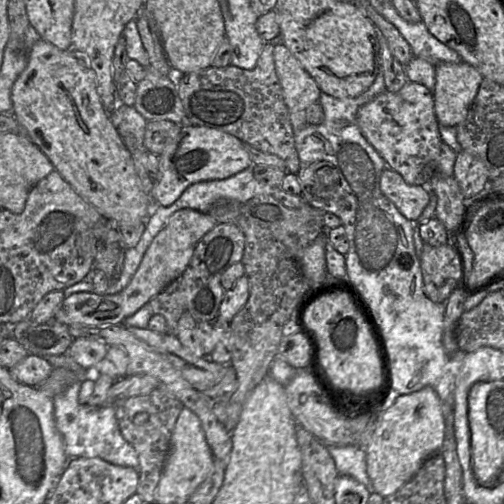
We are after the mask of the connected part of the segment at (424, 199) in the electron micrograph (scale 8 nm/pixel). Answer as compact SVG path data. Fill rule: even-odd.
M387 167L380 177L380 189L410 221L419 219L430 203L430 191L426 186L410 185L398 172Z

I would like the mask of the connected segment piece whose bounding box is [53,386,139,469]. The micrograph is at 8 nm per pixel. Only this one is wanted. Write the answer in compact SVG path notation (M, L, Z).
M70 386L53 398L55 424L63 437L69 458L101 458L109 463L138 468L134 447L123 437L115 415L114 405L90 406L79 401L79 387Z

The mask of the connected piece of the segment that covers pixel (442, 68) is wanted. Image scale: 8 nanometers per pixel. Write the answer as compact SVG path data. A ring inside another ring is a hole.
M466 62L439 63L432 92L440 127L457 127L467 117L483 76Z

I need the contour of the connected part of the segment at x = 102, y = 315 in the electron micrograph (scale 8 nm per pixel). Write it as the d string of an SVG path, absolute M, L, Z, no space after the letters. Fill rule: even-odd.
M186 208L170 216L143 255L129 284L117 294L99 295L93 292L72 293L65 297L54 315L54 321L64 325L118 325L164 290L187 268L199 240L218 223L208 213Z

